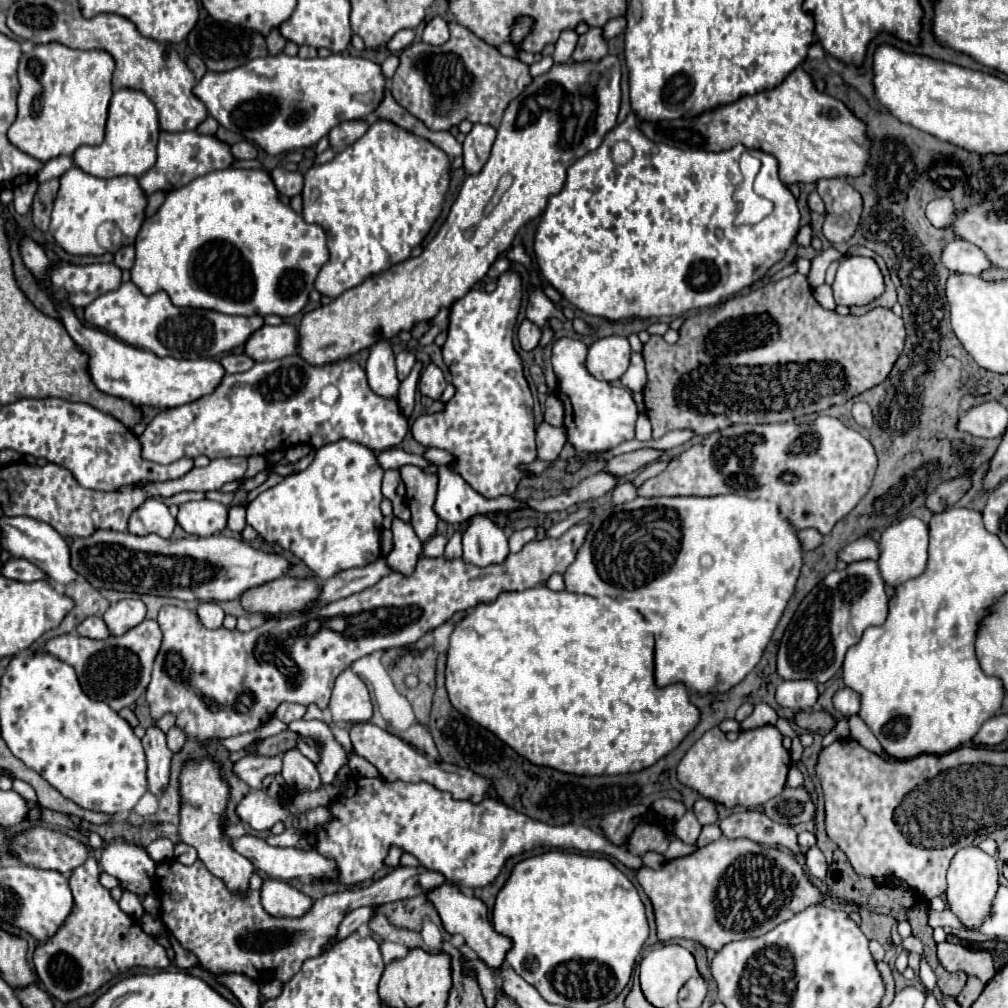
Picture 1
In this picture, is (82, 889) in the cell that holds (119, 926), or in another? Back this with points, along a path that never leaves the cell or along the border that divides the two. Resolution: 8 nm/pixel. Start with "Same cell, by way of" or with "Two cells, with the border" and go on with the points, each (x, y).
Same cell, by way of (96, 913)

